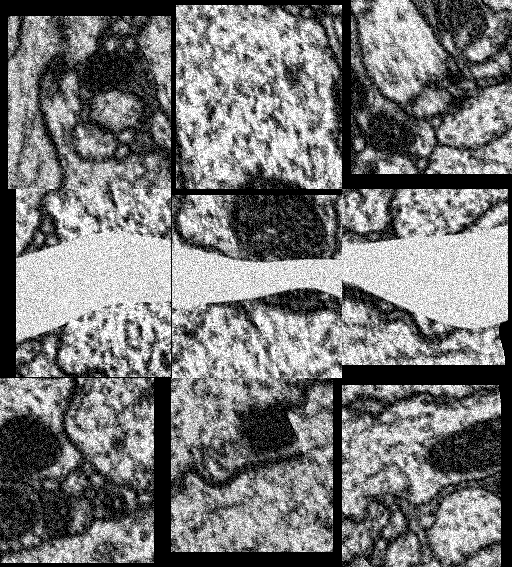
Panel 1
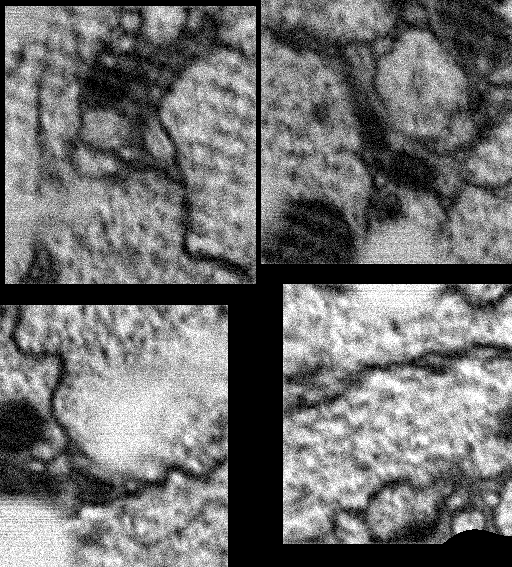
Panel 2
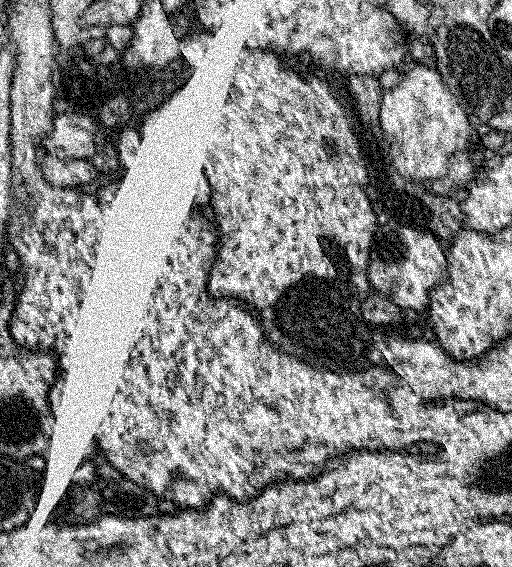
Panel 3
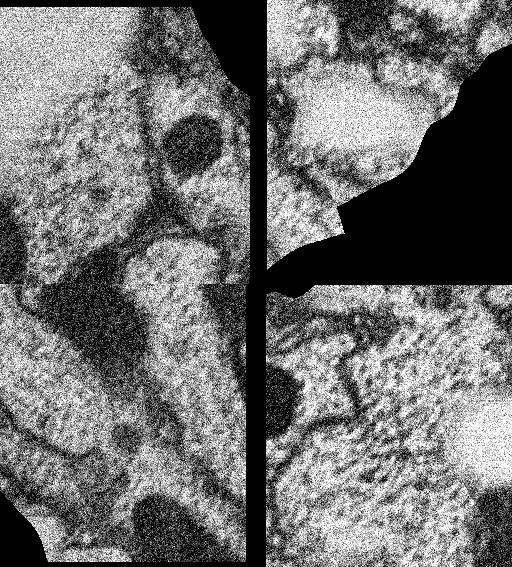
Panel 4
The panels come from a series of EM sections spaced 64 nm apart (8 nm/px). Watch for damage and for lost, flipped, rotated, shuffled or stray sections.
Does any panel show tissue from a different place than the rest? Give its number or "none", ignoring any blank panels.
none

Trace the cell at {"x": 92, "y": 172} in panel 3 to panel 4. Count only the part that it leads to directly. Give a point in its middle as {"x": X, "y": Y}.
{"x": 505, "y": 290}

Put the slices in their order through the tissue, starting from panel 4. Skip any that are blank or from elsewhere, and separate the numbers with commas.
4, 1, 2, 3

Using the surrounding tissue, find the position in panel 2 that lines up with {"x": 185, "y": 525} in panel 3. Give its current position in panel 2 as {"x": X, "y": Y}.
{"x": 145, "y": 502}

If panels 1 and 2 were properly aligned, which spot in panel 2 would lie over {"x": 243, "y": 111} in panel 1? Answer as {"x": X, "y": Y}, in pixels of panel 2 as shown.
{"x": 270, "y": 146}

